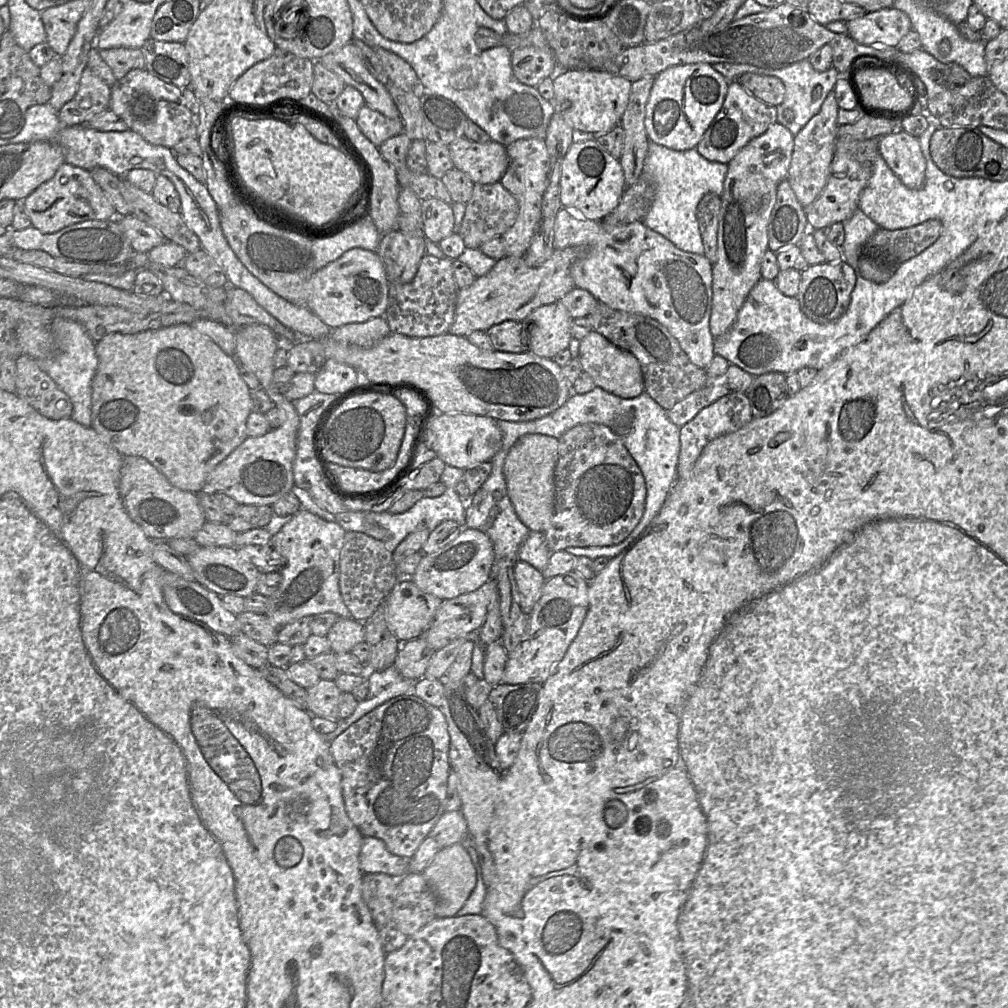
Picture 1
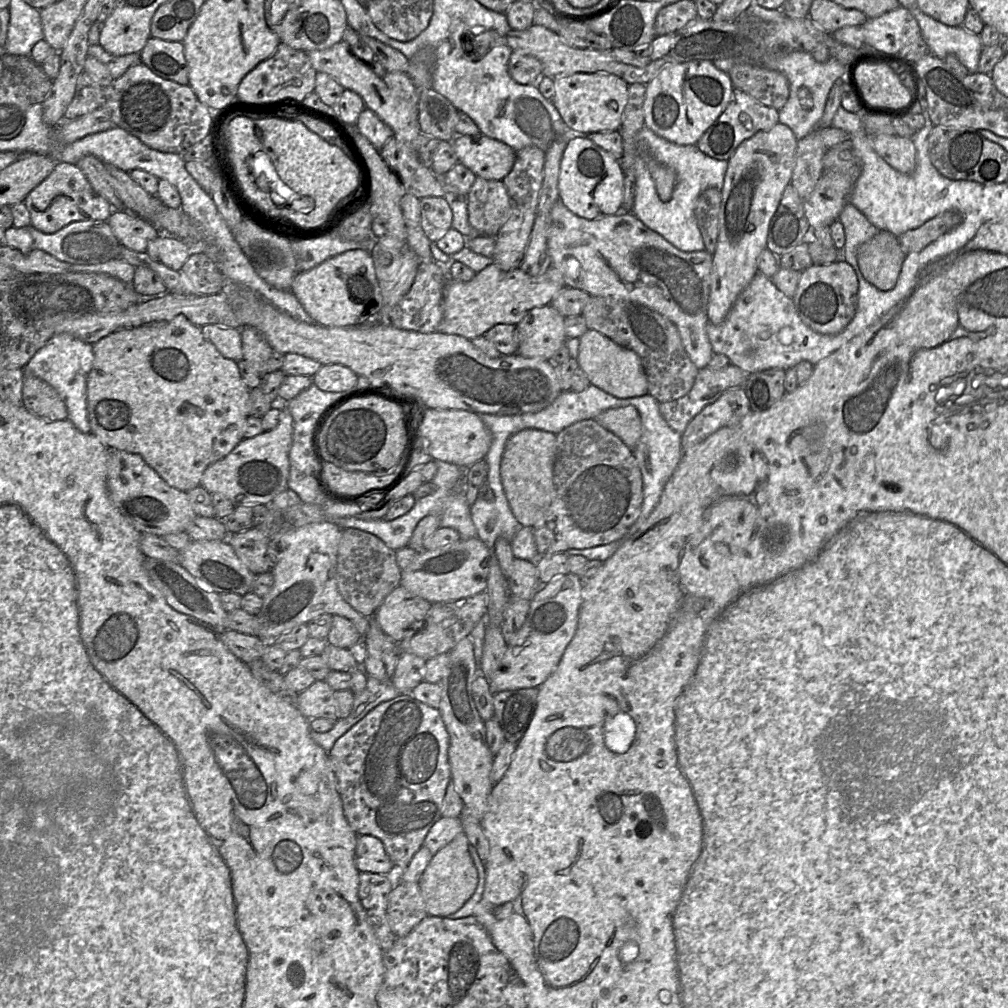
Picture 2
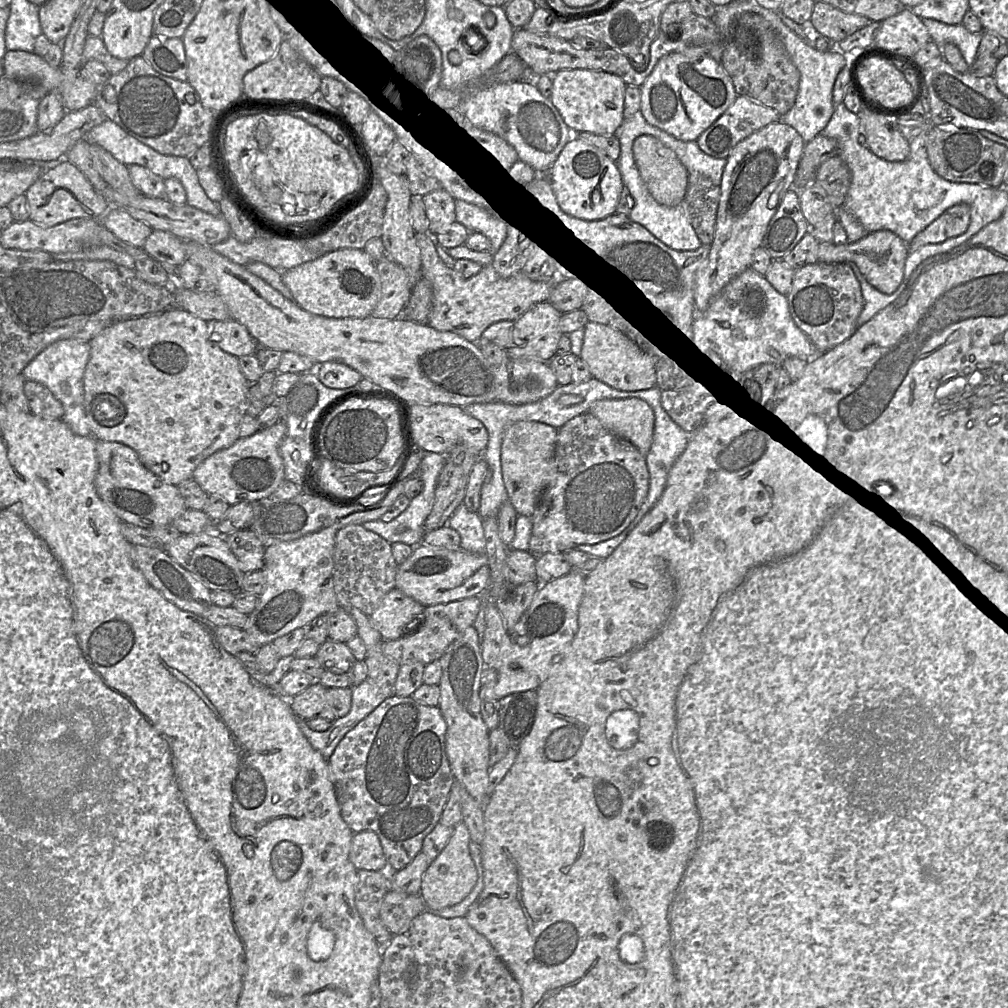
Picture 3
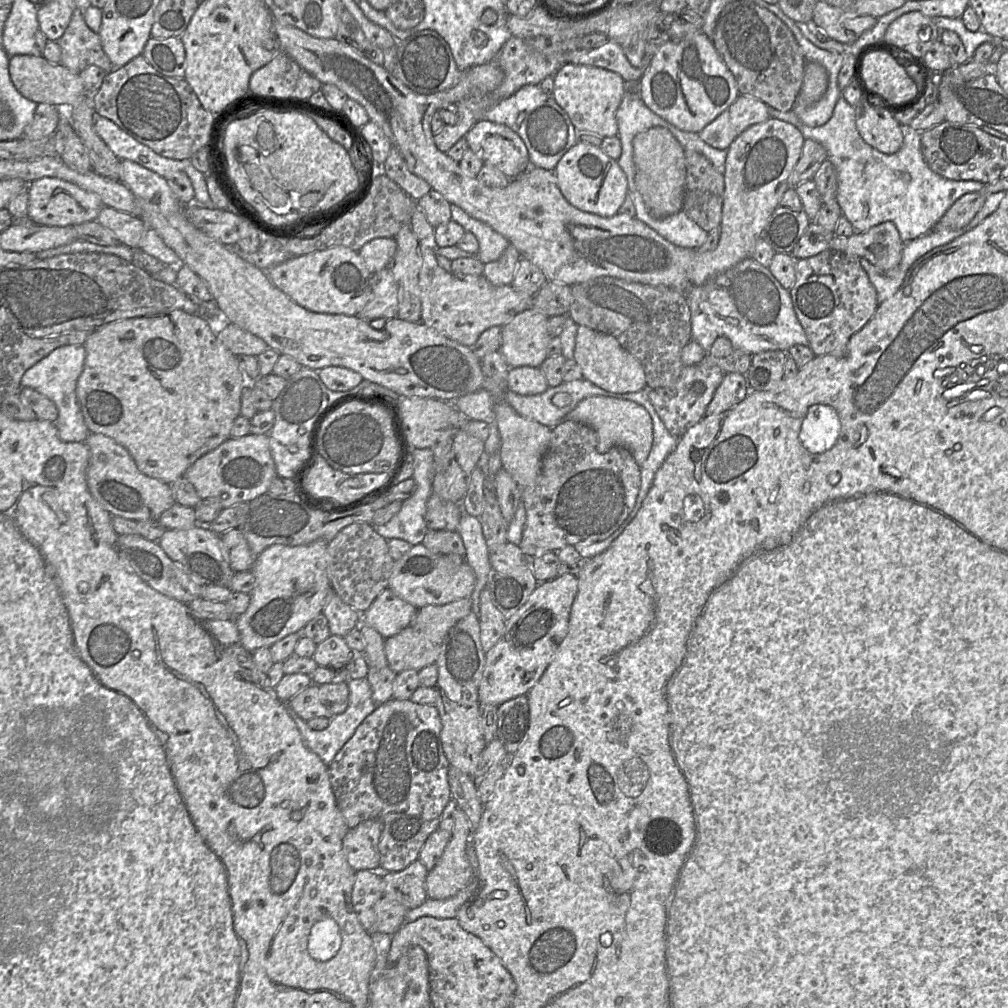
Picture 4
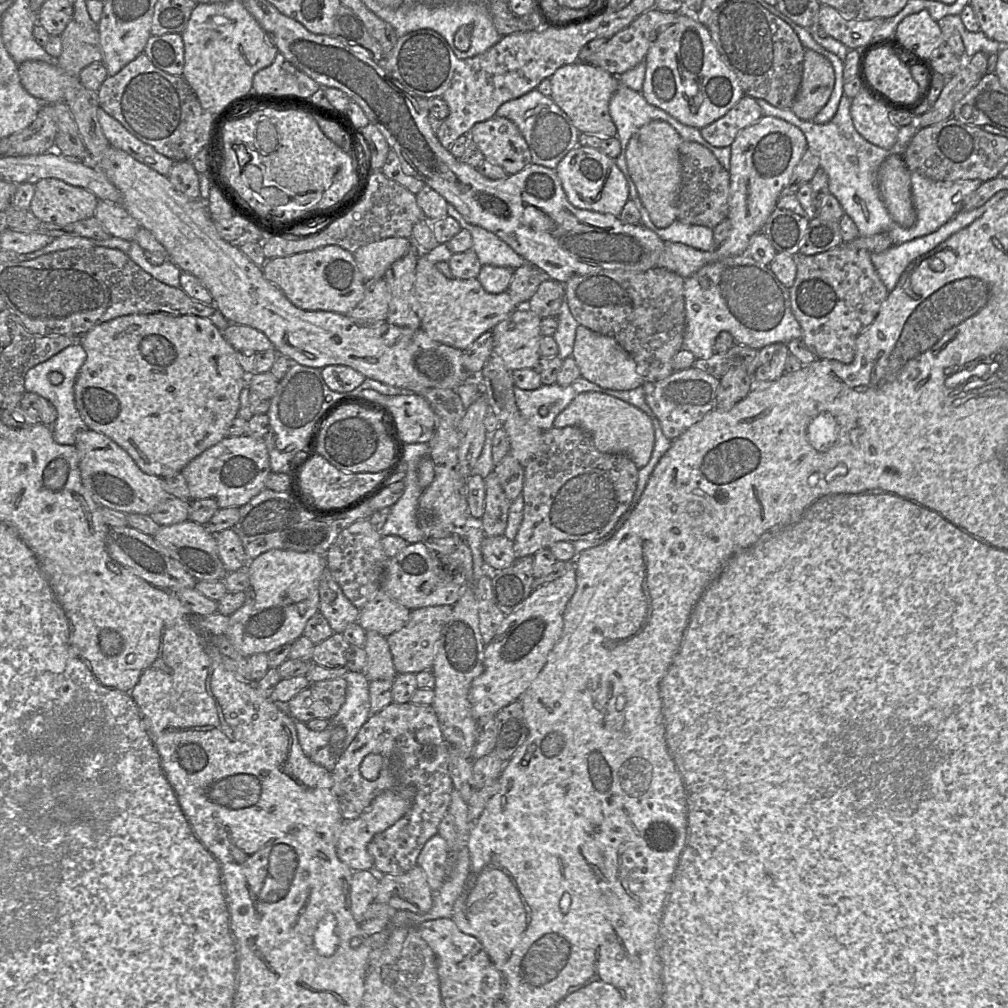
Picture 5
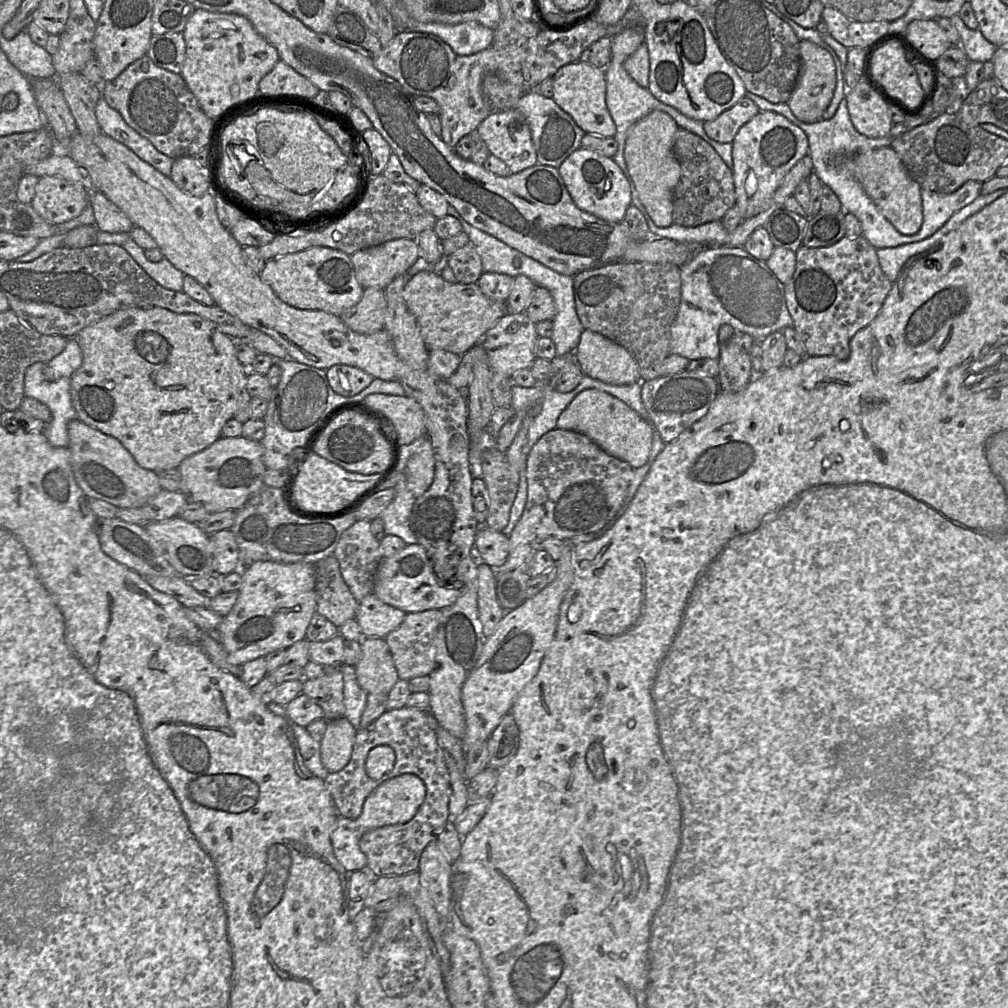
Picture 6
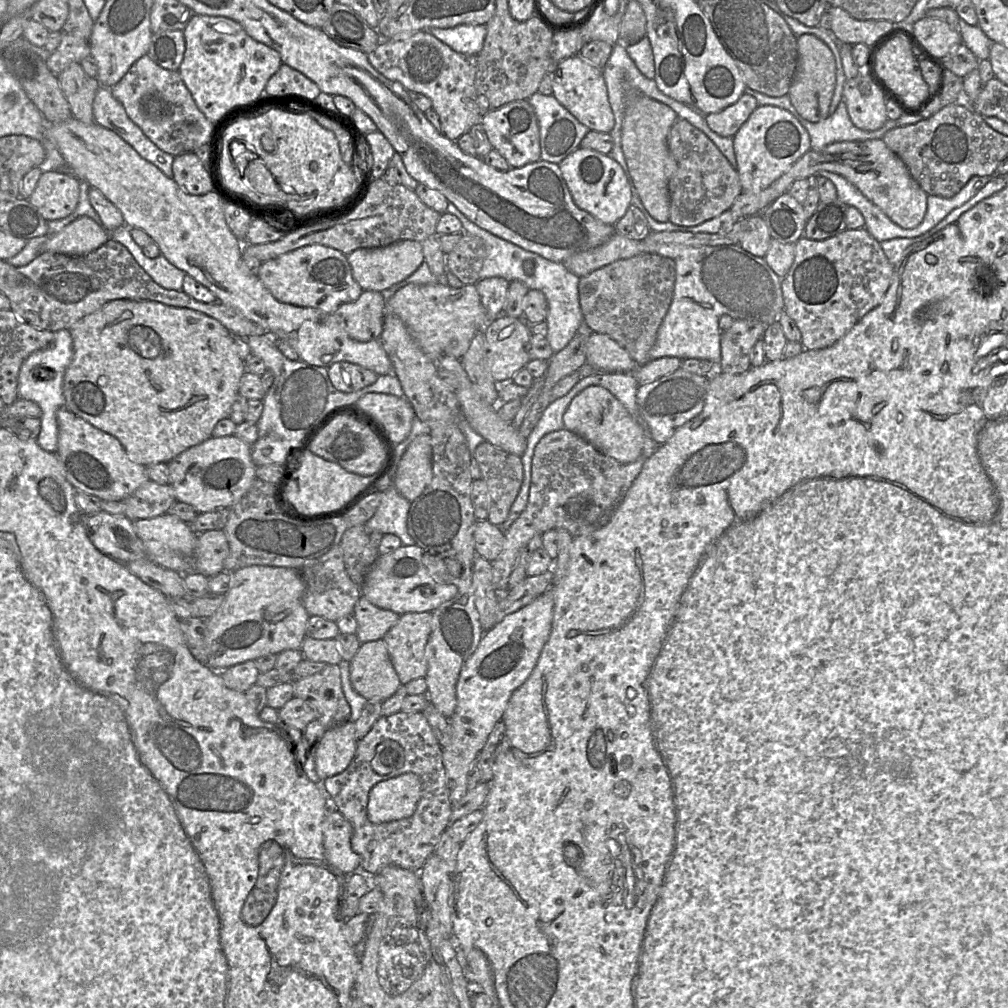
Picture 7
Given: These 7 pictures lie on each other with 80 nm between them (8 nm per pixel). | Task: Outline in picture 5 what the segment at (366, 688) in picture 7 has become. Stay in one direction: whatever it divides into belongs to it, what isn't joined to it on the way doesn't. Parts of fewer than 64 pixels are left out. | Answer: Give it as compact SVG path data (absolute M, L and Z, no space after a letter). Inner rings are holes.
M366 631L364 650L367 654L364 674L368 681L394 679L398 674L387 637L375 631Z

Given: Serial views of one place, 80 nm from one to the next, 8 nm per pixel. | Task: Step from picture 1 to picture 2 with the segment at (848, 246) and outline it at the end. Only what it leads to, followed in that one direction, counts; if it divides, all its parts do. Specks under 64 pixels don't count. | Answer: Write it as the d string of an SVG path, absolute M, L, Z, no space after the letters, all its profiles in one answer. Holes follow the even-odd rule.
M846 203L839 218L845 230L845 244L841 258L848 262L854 271L860 270L857 260L858 248L875 236L879 229L853 204Z

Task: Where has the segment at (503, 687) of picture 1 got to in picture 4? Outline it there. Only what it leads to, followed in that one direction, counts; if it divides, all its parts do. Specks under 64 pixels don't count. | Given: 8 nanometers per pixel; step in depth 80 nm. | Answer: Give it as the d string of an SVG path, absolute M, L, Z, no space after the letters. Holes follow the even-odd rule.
M527 695L510 699L498 706L497 738L509 755L513 755L524 741L529 727Z

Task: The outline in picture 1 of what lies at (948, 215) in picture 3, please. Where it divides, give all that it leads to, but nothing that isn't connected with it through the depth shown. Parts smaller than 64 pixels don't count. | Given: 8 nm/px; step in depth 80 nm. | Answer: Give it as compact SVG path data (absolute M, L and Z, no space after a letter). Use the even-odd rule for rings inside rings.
M938 219L896 230L879 228L865 243L863 255L898 266L931 246L940 236L941 230L942 223Z

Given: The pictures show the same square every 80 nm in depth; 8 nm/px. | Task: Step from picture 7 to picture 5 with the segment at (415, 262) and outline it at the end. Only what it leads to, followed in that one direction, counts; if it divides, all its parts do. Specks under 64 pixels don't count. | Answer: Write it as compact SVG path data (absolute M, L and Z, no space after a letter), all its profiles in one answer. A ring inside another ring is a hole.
M390 237L358 248L354 259L365 281L383 278L388 267L412 247L411 238Z

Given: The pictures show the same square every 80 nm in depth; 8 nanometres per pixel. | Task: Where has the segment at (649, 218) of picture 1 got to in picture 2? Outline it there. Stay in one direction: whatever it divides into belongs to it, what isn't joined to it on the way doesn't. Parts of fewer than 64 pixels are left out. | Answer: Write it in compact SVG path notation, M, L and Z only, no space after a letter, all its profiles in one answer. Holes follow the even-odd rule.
M646 126L637 133L635 142L635 200L632 214L677 249L684 252L704 250L705 245L695 217L696 201L700 193L708 188L722 189L728 161L714 159L700 151L696 145L672 143ZM648 156L672 168L676 173L676 185L668 202L662 202L658 197L655 183L646 165Z

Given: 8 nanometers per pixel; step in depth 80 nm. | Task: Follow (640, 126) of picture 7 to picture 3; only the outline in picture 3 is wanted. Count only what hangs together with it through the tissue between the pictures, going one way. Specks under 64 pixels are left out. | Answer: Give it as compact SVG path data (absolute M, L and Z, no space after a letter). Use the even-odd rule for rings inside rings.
M645 134L635 139L633 153L642 179L659 204L672 207L684 200L688 188L689 173L675 152L664 146L654 136Z

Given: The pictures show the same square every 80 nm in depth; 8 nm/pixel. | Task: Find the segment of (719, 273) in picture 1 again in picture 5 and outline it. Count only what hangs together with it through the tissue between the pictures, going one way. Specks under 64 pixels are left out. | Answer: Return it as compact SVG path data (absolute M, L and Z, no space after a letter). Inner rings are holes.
M762 116L757 122L741 130L730 148L730 191L727 215L731 223L729 236L712 251L701 251L677 242L665 242L656 267L673 271L686 279L707 264L747 254L752 238L763 231L772 212L777 208L782 190L808 147L804 134L797 127L782 119Z

